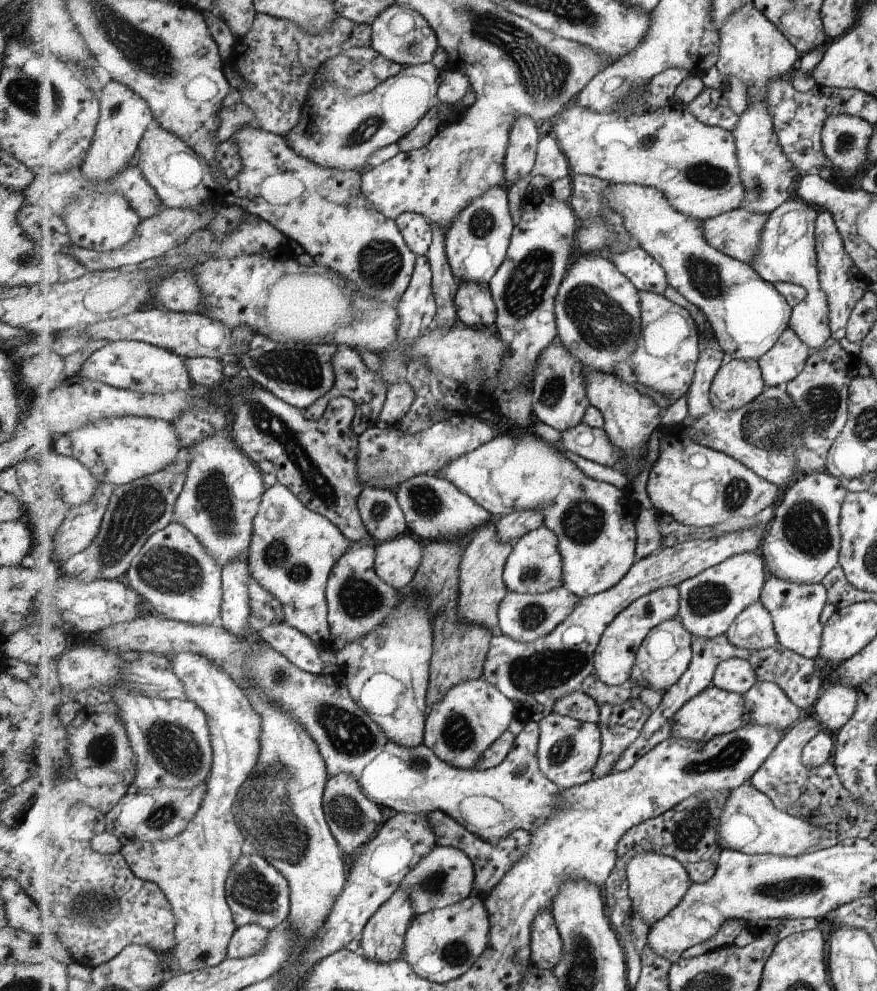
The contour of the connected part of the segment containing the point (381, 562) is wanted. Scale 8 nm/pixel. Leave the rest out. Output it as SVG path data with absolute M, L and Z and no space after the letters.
M401 535L395 540L377 543L375 548L376 573L387 584L399 591L411 587L425 556L425 546L415 538Z

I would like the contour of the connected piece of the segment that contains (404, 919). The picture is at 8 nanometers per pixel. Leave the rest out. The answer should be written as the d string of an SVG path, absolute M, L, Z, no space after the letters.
M397 889L365 926L360 952L369 960L397 962L404 956L406 935L416 917L409 894Z

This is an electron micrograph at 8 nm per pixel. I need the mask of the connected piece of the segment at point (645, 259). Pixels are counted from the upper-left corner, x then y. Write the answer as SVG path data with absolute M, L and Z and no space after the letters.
M635 245L611 259L640 291L662 295L670 285L661 263L643 247Z

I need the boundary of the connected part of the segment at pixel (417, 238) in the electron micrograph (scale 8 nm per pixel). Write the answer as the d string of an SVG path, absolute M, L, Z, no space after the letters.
M405 212L401 214L396 222L404 233L405 240L416 255L425 256L432 247L433 227L432 224L423 216L415 212Z

